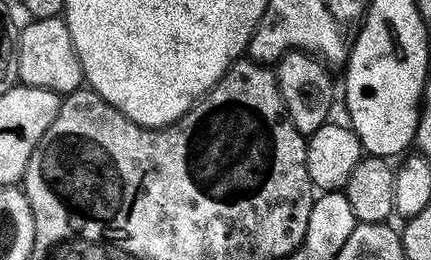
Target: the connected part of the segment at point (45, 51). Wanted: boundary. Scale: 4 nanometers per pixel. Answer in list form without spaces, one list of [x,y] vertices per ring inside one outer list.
[[[63,16],[38,17],[27,22],[24,30],[19,30],[16,42],[16,72],[19,84],[42,87],[61,95],[73,93],[81,88],[84,68],[80,66],[74,51],[74,39],[66,27]]]

